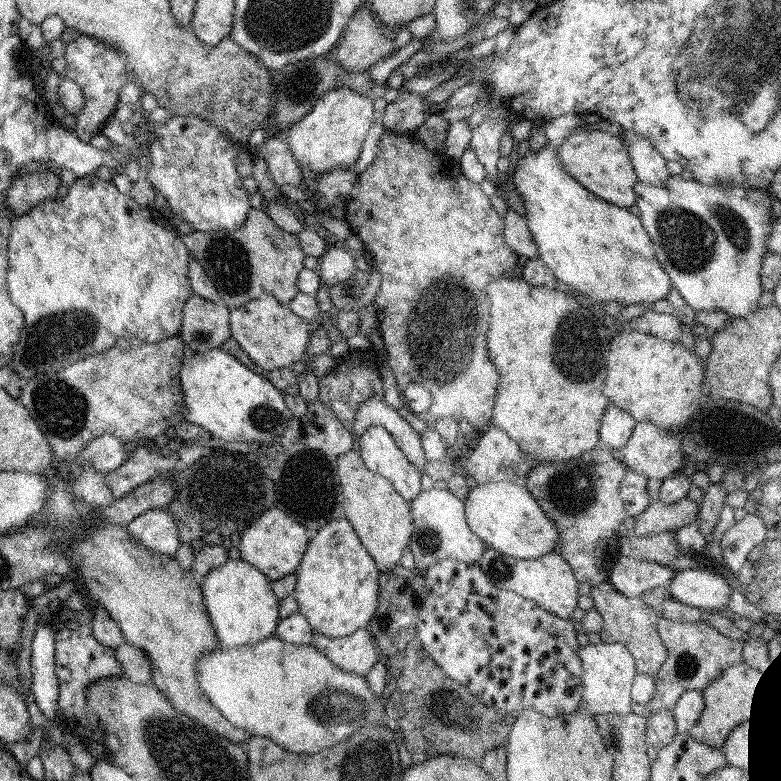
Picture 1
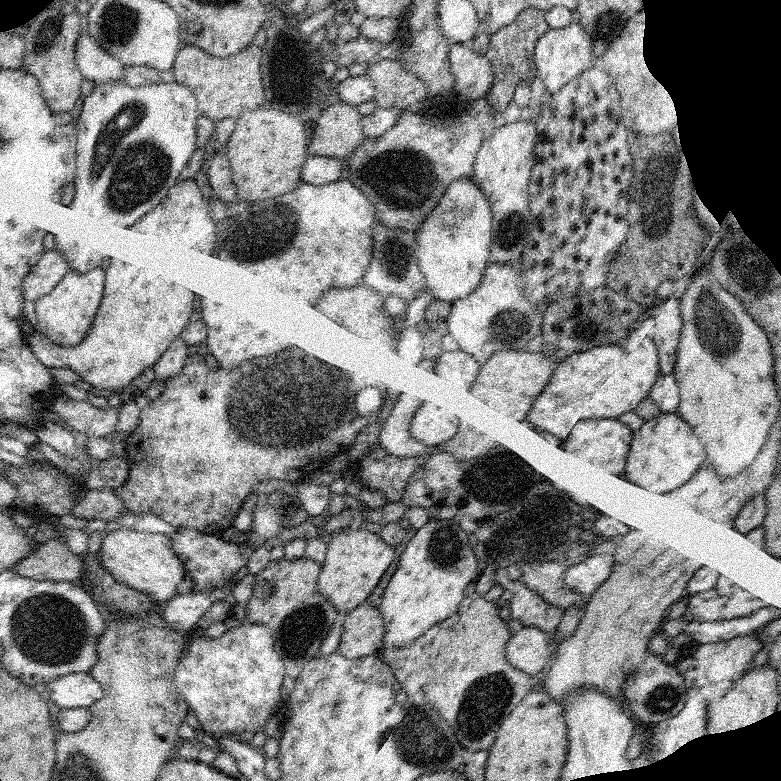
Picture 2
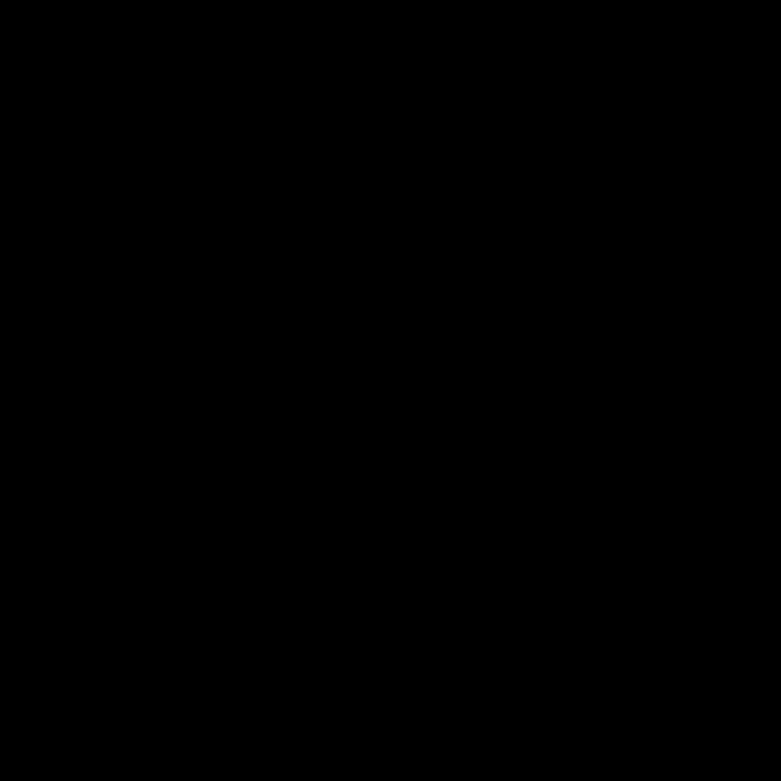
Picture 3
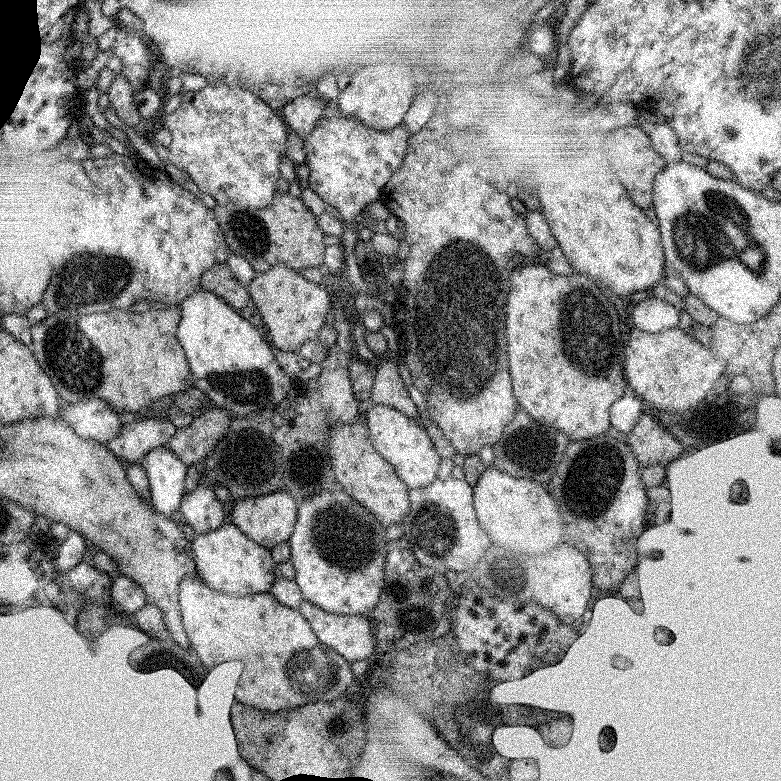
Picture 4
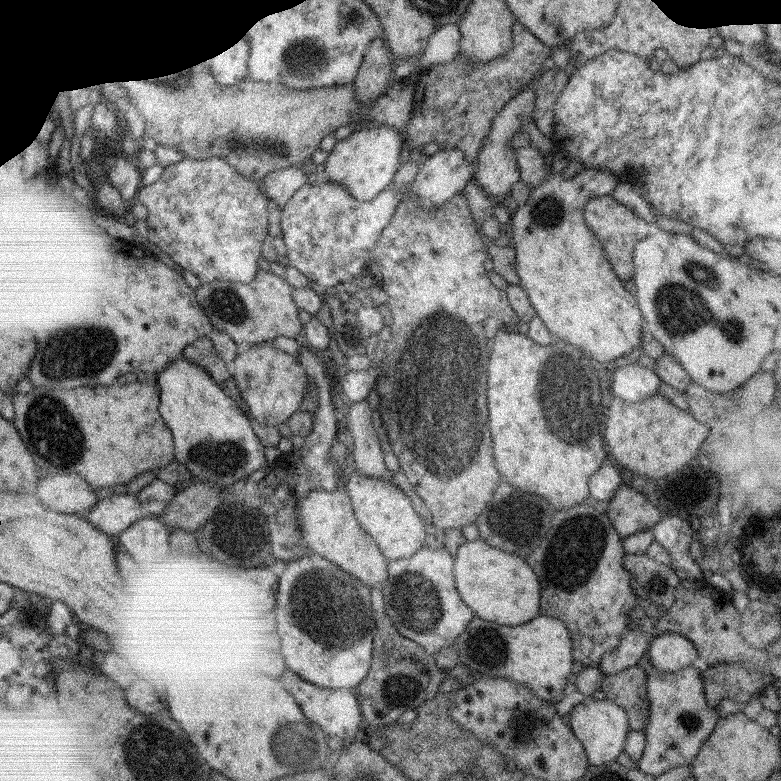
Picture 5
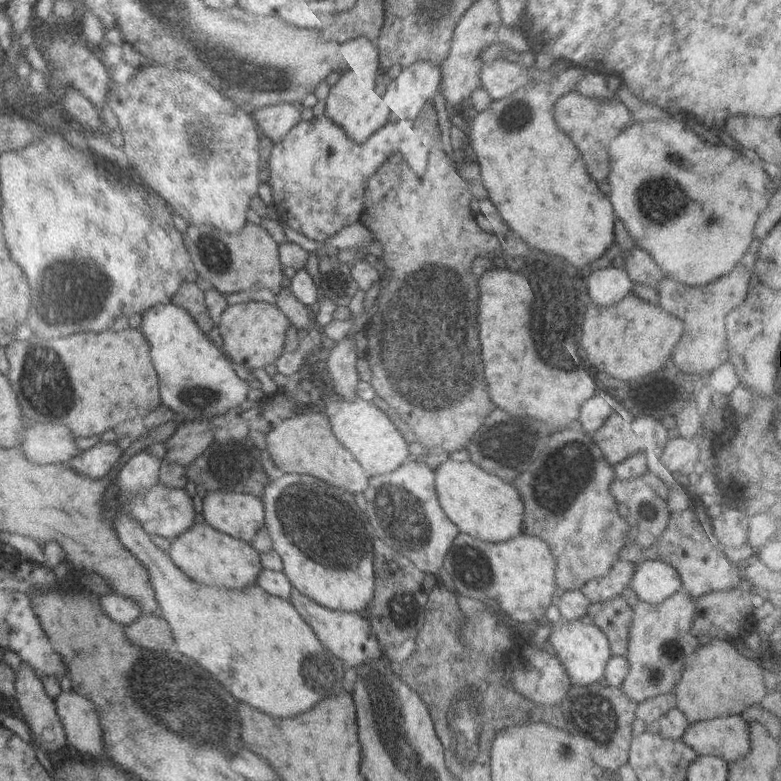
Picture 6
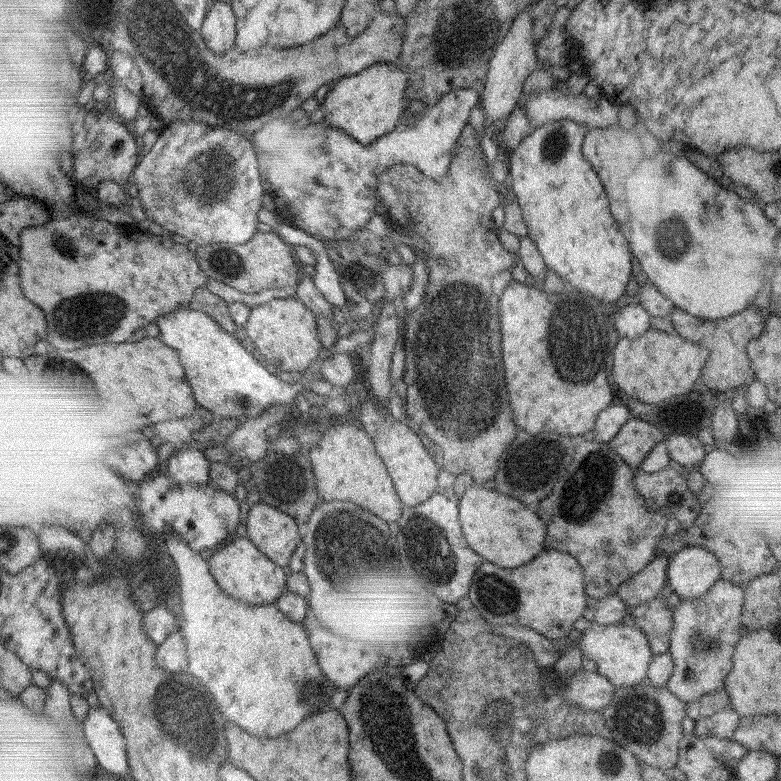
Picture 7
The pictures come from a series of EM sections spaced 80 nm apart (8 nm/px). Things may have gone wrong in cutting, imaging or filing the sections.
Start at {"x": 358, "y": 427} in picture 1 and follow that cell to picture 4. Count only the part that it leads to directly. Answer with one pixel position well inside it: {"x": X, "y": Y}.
{"x": 389, "y": 389}

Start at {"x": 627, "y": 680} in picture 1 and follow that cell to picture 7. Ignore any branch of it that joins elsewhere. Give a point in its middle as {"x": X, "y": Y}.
{"x": 622, "y": 653}

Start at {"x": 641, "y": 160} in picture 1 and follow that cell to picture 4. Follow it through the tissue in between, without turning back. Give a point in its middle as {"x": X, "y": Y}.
{"x": 664, "y": 140}

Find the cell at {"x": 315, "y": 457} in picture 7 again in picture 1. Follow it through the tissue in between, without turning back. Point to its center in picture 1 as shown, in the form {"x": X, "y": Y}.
{"x": 384, "y": 522}

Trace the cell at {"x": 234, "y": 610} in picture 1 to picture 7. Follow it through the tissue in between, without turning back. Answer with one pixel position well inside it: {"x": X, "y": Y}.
{"x": 239, "y": 568}

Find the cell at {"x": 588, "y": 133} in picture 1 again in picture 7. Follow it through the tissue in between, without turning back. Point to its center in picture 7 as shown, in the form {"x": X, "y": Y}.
{"x": 615, "y": 156}

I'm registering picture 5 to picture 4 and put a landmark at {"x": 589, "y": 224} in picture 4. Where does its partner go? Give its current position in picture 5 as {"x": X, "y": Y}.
{"x": 568, "y": 294}

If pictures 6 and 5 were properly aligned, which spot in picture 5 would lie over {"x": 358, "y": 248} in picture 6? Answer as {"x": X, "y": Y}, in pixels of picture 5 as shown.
{"x": 370, "y": 293}

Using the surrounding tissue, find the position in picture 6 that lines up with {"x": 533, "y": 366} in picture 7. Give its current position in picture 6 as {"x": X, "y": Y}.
{"x": 513, "y": 345}

